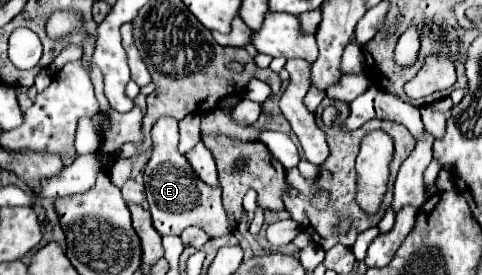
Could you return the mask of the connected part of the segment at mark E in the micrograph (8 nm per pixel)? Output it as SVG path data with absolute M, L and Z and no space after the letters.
M160 117L152 127L152 157L144 169L146 197L150 203L152 223L160 235L180 235L186 227L196 225L210 237L220 237L230 231L226 211L222 209L220 193L200 193L210 185L202 185L186 165L186 157L178 151L178 121L174 117Z

